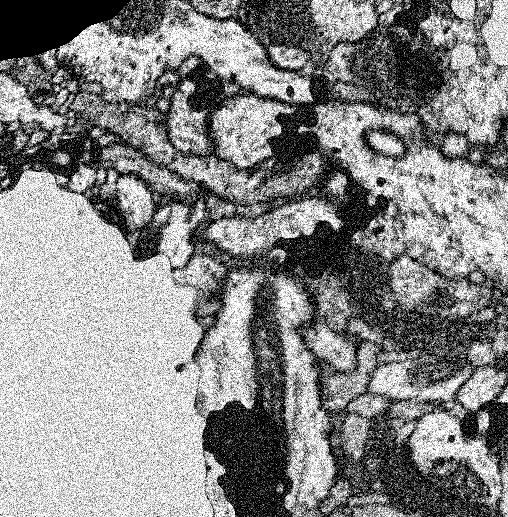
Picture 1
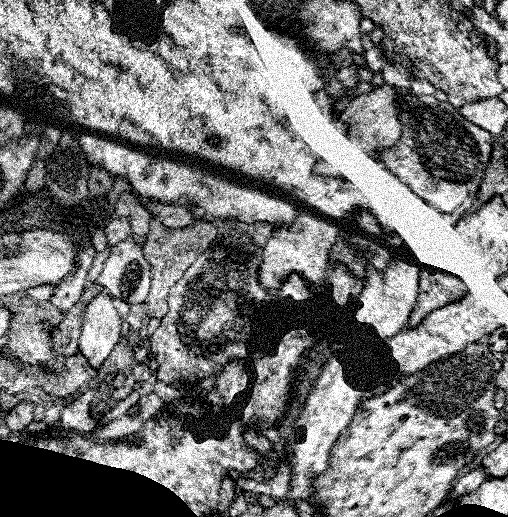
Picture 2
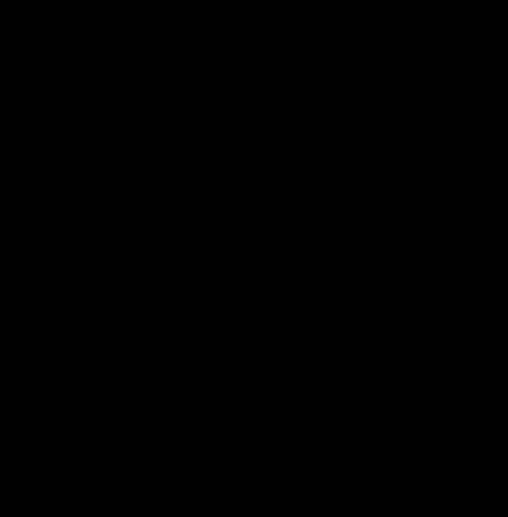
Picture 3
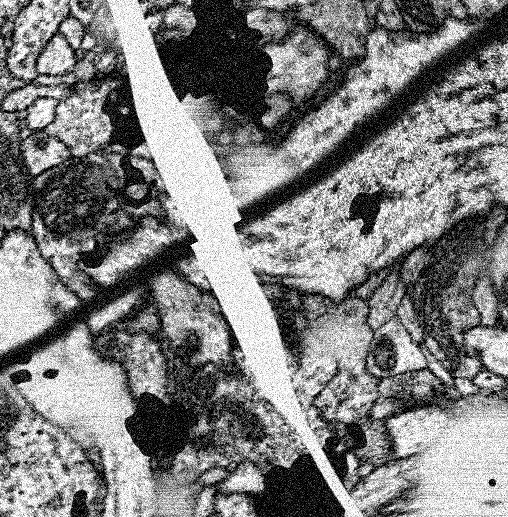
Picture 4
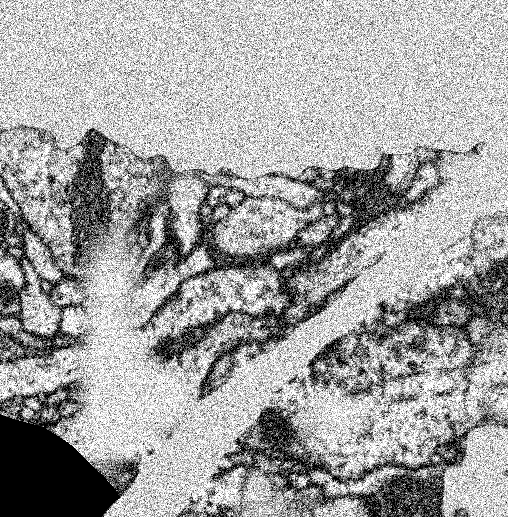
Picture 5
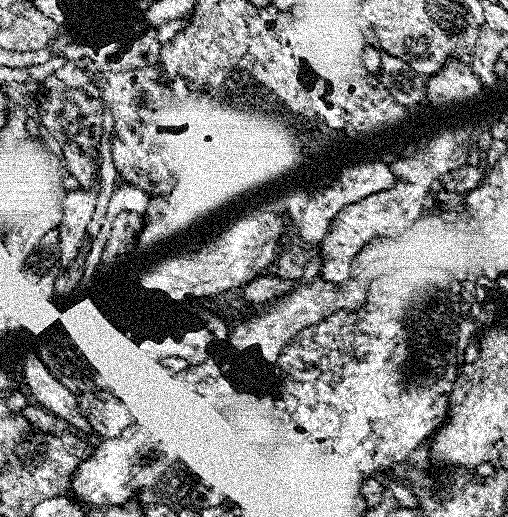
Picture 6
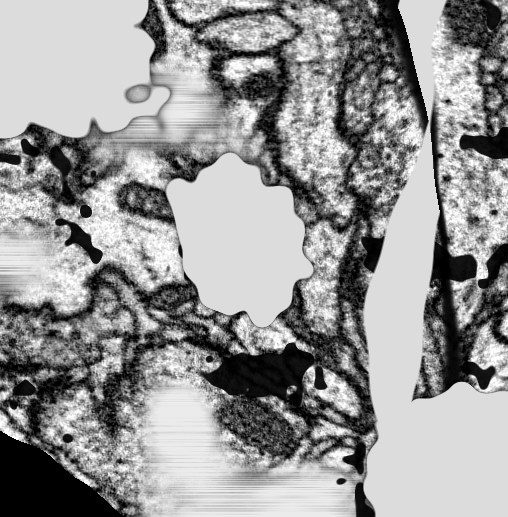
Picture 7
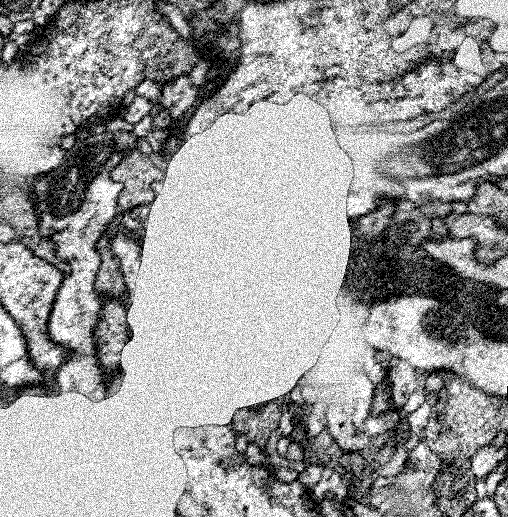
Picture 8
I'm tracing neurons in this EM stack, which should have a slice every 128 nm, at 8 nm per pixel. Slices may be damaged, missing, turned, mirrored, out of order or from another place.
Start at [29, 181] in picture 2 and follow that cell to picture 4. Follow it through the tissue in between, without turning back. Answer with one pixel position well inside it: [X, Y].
[481, 294]

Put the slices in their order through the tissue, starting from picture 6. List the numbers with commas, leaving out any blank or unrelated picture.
6, 5, 7, 1, 8, 2, 4

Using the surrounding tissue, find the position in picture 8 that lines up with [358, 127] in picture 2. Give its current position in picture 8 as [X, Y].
[130, 173]

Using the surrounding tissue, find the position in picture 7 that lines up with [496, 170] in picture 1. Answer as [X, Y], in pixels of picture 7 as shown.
[489, 85]

